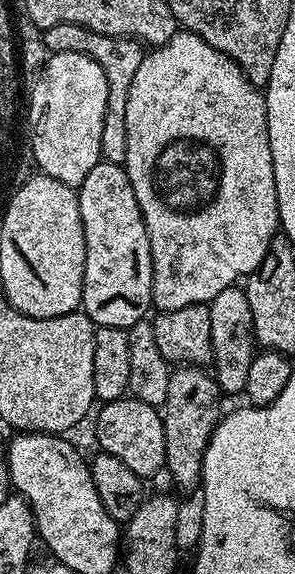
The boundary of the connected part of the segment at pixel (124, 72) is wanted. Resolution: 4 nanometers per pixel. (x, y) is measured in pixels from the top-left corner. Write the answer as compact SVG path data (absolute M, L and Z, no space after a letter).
M61 23L52 25L42 31L42 40L47 52L75 51L92 57L104 69L104 77L108 77L108 105L104 113L104 129L100 132L100 149L102 159L108 163L125 164L128 157L128 89L132 89L132 77L136 77L136 69L140 69L140 61L144 54L143 44L138 40L120 35L105 35L92 29L84 29L84 25Z

